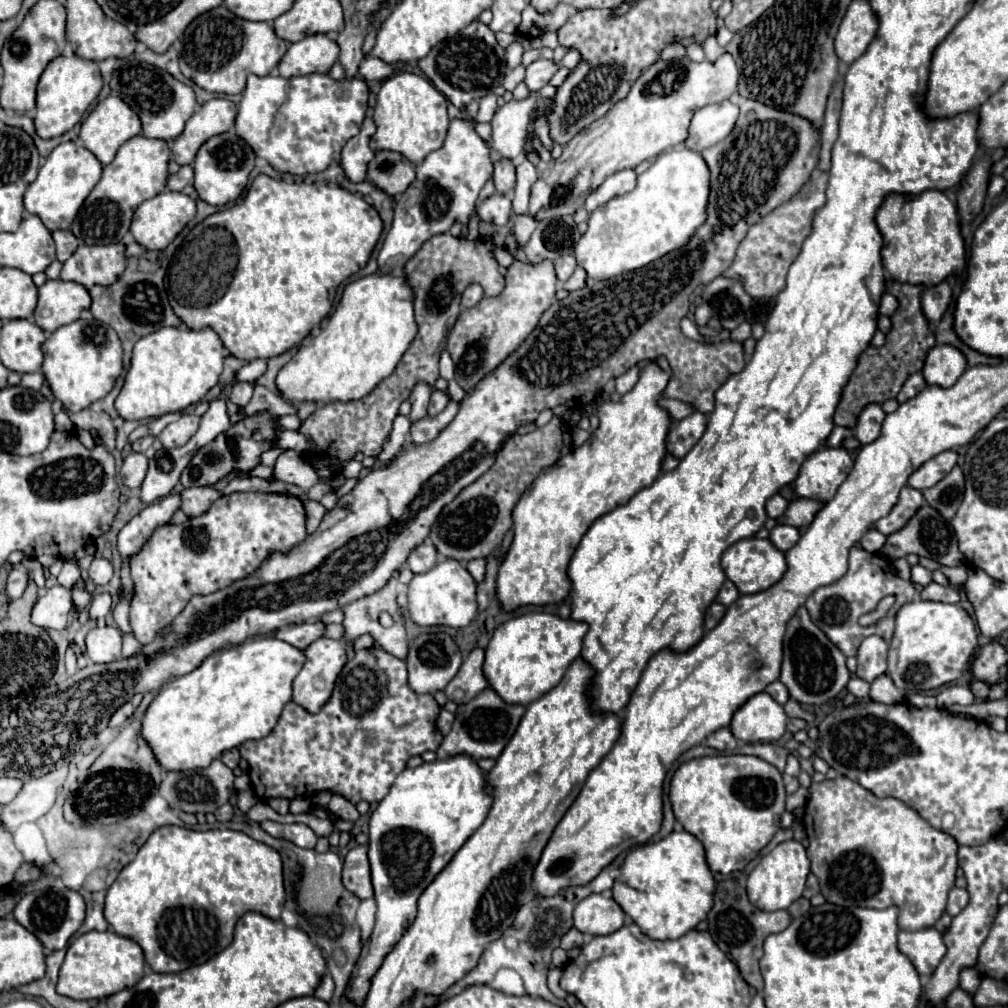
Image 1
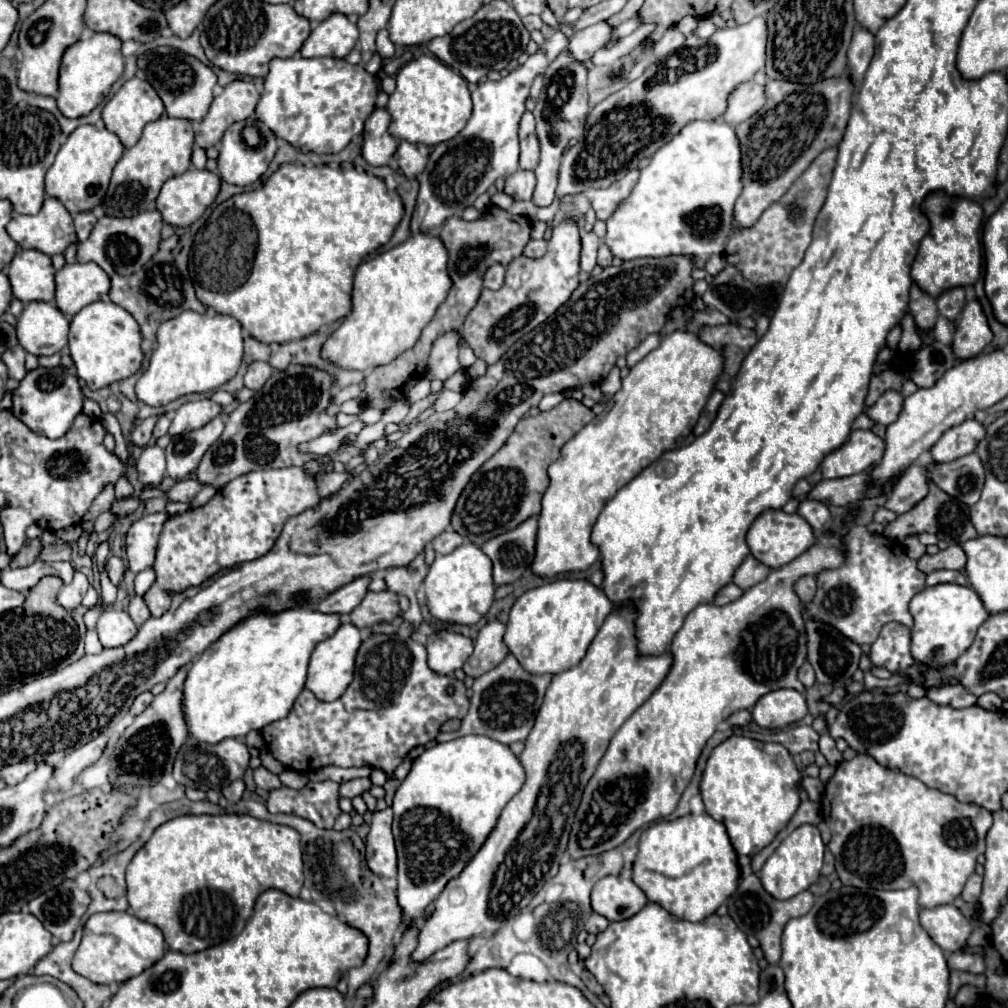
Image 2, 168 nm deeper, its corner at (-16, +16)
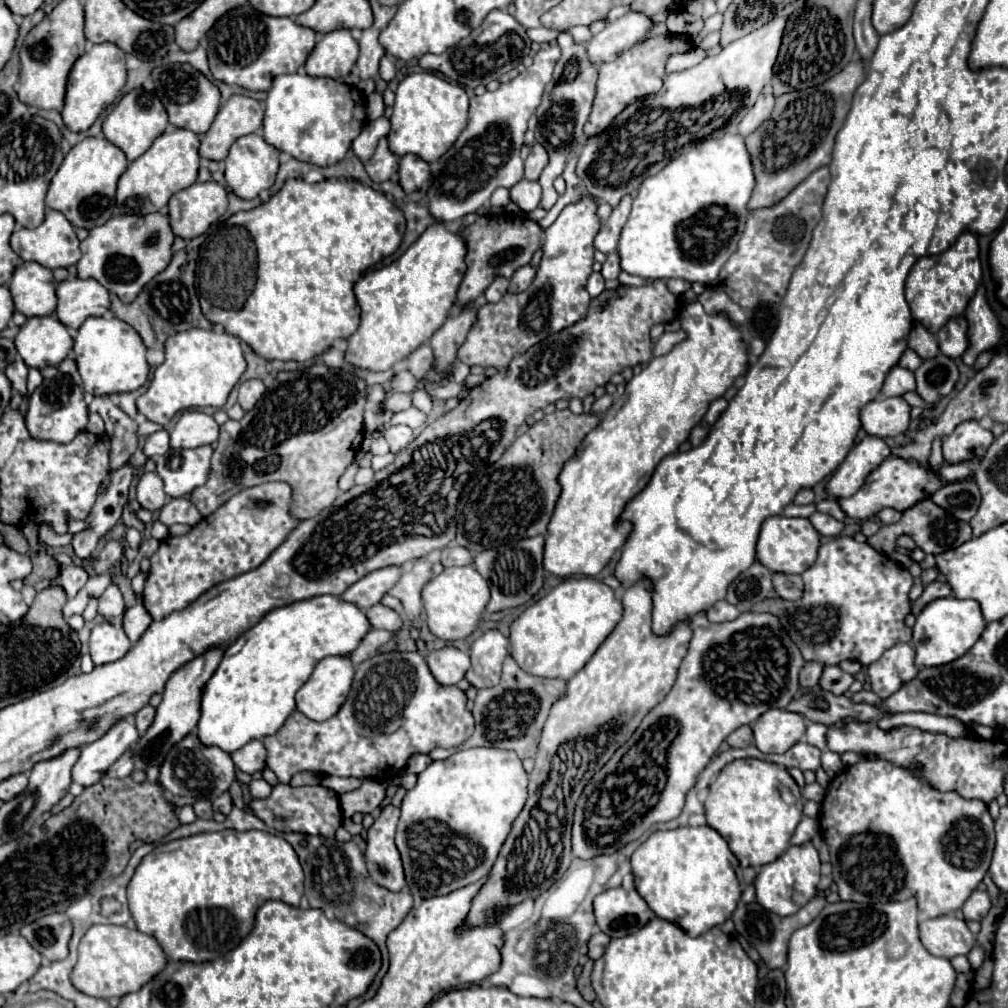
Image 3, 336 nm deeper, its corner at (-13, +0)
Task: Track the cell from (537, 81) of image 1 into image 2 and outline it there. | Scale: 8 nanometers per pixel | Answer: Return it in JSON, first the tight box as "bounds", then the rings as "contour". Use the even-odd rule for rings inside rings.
{"bounds":[568,20,614,62],"contour":[[[602,20],[602,22],[594,24],[594,26],[588,26],[588,28],[580,30],[580,32],[576,32],[572,36],[572,40],[570,40],[568,50],[572,52],[572,56],[576,56],[576,60],[586,62],[586,60],[592,58],[592,54],[596,50],[604,48],[610,42],[612,34],[614,34],[614,28],[608,22]]]}

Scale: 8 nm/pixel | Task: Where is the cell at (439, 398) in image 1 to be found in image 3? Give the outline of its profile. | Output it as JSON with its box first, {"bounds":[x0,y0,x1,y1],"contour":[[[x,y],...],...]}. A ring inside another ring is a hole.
{"bounds":[385,426,413,452],"contour":[[[391,426],[385,434],[385,440],[391,452],[399,452],[413,440],[413,430],[409,426]]]}

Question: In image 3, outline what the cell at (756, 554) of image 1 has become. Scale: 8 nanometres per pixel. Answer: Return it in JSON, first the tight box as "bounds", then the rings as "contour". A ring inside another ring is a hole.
{"bounds":[757,516,819,574],"contour":[[[771,516],[763,522],[757,540],[757,560],[773,572],[781,574],[803,574],[817,558],[819,534],[807,518],[785,518]]]}

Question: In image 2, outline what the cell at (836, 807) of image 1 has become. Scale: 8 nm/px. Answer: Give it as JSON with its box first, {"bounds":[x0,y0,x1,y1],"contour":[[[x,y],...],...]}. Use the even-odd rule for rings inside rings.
{"bounds":[822,754,992,908],"contour":[[[856,754],[852,760],[844,760],[838,764],[836,768],[836,774],[830,778],[830,782],[826,784],[826,792],[824,792],[824,798],[822,798],[822,804],[830,804],[830,818],[828,818],[828,828],[832,832],[832,840],[828,844],[830,852],[834,854],[834,860],[836,860],[836,874],[840,878],[840,882],[844,886],[852,884],[852,886],[858,886],[858,888],[884,888],[884,890],[898,890],[898,888],[910,888],[910,886],[916,886],[920,890],[920,906],[924,908],[934,908],[934,906],[940,906],[940,904],[952,904],[968,876],[974,872],[976,868],[976,858],[986,850],[986,834],[992,826],[992,812],[982,808],[982,806],[976,806],[976,804],[966,804],[966,802],[960,802],[956,800],[952,794],[944,794],[940,790],[934,790],[934,788],[928,788],[924,782],[920,782],[918,778],[914,776],[908,776],[904,772],[898,772],[898,770],[890,770],[890,768],[884,768],[880,766],[872,756],[868,754]]]}

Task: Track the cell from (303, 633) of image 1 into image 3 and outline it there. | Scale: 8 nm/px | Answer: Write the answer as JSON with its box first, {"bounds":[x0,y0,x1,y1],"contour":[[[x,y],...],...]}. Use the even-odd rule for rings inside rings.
{"bounds":[341,566,399,608],"contour":[[[387,566],[383,570],[375,570],[349,586],[343,594],[341,600],[349,600],[351,604],[357,604],[359,608],[371,608],[377,604],[383,594],[399,580],[399,568],[397,566]]]}

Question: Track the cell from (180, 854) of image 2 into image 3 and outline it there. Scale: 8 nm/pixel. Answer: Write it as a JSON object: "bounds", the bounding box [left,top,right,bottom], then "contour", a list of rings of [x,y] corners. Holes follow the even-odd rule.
{"bounds":[129,830,303,962],"contour":[[[221,830],[213,834],[195,834],[157,846],[137,866],[129,886],[129,910],[139,932],[153,936],[169,960],[209,962],[239,946],[251,932],[257,908],[267,900],[281,900],[293,908],[303,896],[303,870],[293,846],[275,834],[259,830]]]}

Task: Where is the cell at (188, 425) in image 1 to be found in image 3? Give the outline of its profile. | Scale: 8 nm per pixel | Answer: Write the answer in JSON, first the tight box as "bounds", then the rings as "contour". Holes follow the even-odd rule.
{"bounds":[171,410,219,448],"contour":[[[187,410],[171,430],[171,448],[197,448],[213,444],[219,438],[219,426],[213,416],[199,410]]]}

